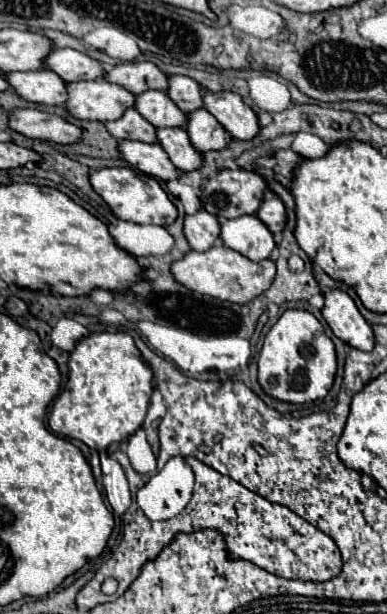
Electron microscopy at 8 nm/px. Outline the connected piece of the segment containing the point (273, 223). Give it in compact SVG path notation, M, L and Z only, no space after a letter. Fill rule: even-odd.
M265 192L265 196L261 198L261 206L255 212L255 216L269 228L269 232L273 236L281 234L281 230L285 226L285 206L277 194Z

